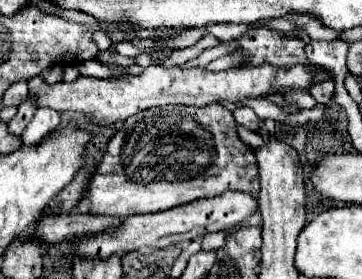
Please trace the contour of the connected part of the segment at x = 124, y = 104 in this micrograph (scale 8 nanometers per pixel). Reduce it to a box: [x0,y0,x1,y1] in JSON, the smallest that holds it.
[27,65,313,125]

